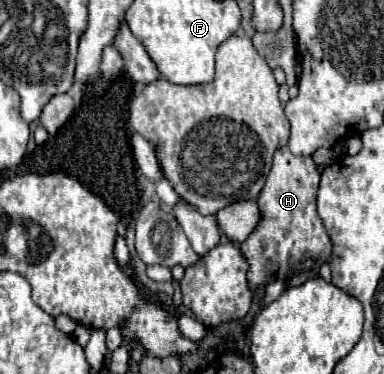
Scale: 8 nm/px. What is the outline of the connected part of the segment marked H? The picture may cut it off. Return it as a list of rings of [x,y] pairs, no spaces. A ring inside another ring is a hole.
[[[281,146],[273,154],[273,166],[267,174],[265,186],[257,198],[257,206],[261,210],[261,220],[255,226],[255,230],[249,234],[249,238],[241,244],[243,258],[247,258],[249,270],[247,270],[247,286],[251,290],[257,290],[273,280],[289,280],[301,272],[319,272],[319,266],[323,262],[331,260],[331,240],[325,232],[325,226],[317,214],[317,188],[319,188],[319,176],[315,162],[311,156],[295,156],[287,146]]]

